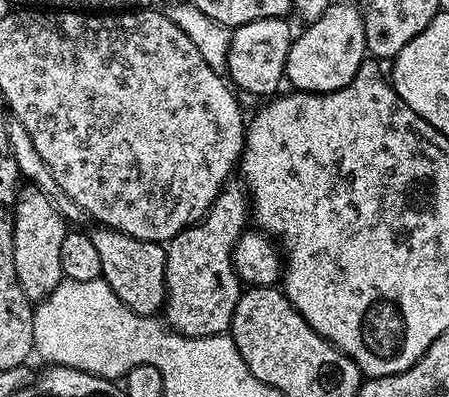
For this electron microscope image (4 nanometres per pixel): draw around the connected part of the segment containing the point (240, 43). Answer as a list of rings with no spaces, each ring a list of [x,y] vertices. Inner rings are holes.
[[[272,17],[259,19],[255,23],[238,25],[232,30],[229,47],[225,51],[225,69],[228,80],[242,94],[254,93],[255,96],[261,97],[260,99],[265,99],[280,90],[277,88],[285,81],[285,64],[291,40],[289,23],[286,18]]]

